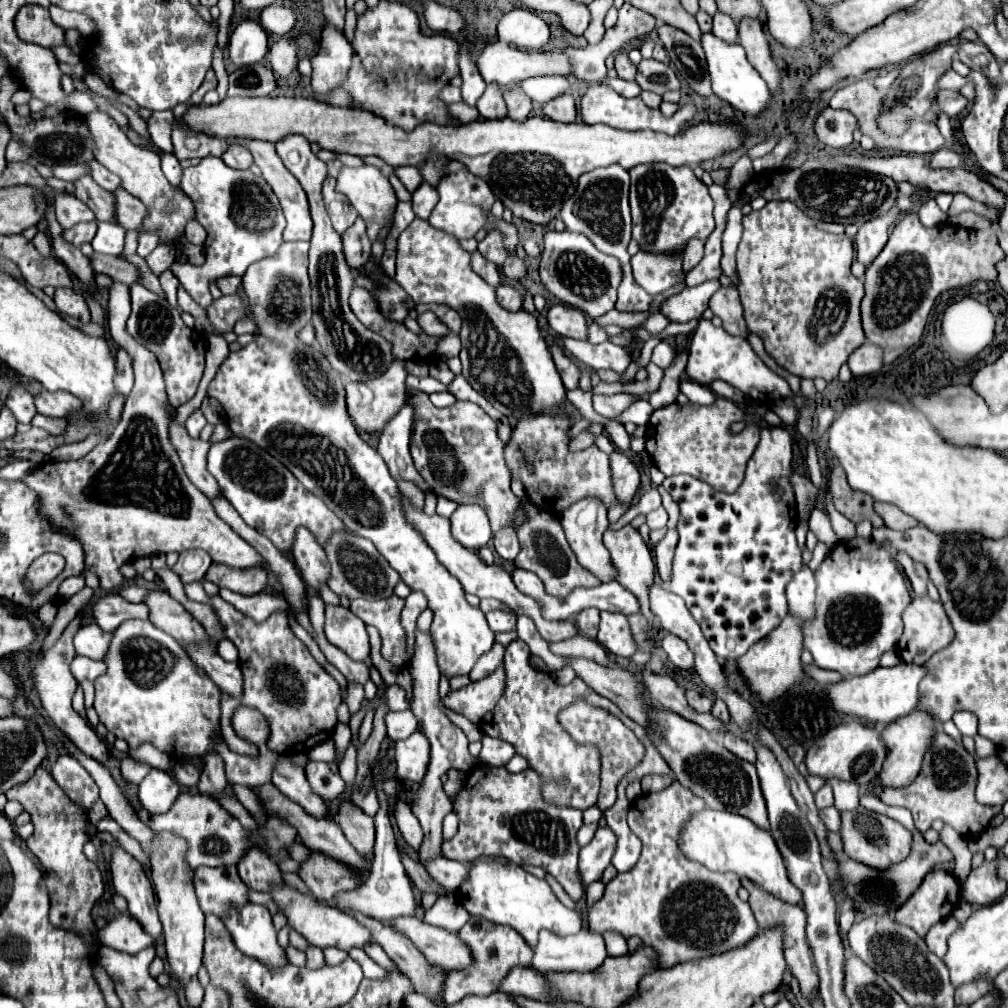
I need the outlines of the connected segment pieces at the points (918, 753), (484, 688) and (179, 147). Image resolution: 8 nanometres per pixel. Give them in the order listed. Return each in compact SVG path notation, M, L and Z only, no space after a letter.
M914 710L912 714L900 716L898 720L886 724L884 730L880 732L880 740L886 746L886 760L884 760L882 770L878 774L878 784L884 788L886 786L906 788L908 784L912 784L912 780L920 772L924 752L928 750L928 744L932 744L932 732L934 732L934 720L924 710Z
M502 662L490 676L478 682L470 682L462 690L450 692L442 702L446 708L478 724L484 718L484 714L496 706L496 700L502 698L504 688L506 688L506 672L504 672L504 662Z
M182 120L174 122L172 144L174 144L174 156L178 160L222 156L226 150L226 140L216 138L216 136L208 136L204 132L190 130Z

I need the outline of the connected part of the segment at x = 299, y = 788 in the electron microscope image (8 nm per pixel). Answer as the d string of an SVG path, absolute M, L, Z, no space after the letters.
M280 758L280 762L276 764L272 784L276 788L280 788L280 792L286 798L300 804L310 816L316 816L316 818L328 818L330 816L328 804L324 802L322 796L318 796L310 788L304 770L296 768L288 758Z

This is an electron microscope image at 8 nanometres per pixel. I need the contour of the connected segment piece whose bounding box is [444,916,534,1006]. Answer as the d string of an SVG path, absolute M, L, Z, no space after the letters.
M470 916L470 920L456 932L456 936L472 950L472 964L464 970L450 972L446 980L446 994L444 994L444 1002L448 1006L454 1002L460 1002L464 996L470 996L470 994L488 996L496 992L502 980L508 976L508 972L514 966L530 966L534 956L532 948L524 944L524 938L514 928L492 924L480 916Z

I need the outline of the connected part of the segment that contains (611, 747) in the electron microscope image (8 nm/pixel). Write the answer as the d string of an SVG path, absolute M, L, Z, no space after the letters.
M572 704L572 708L566 708L560 712L560 724L570 732L570 736L580 744L596 744L602 754L602 788L598 795L596 805L604 812L616 802L616 786L628 772L634 769L644 758L644 746L634 736L630 728L626 728L616 716L610 712L604 712L602 708L592 708L590 704Z

